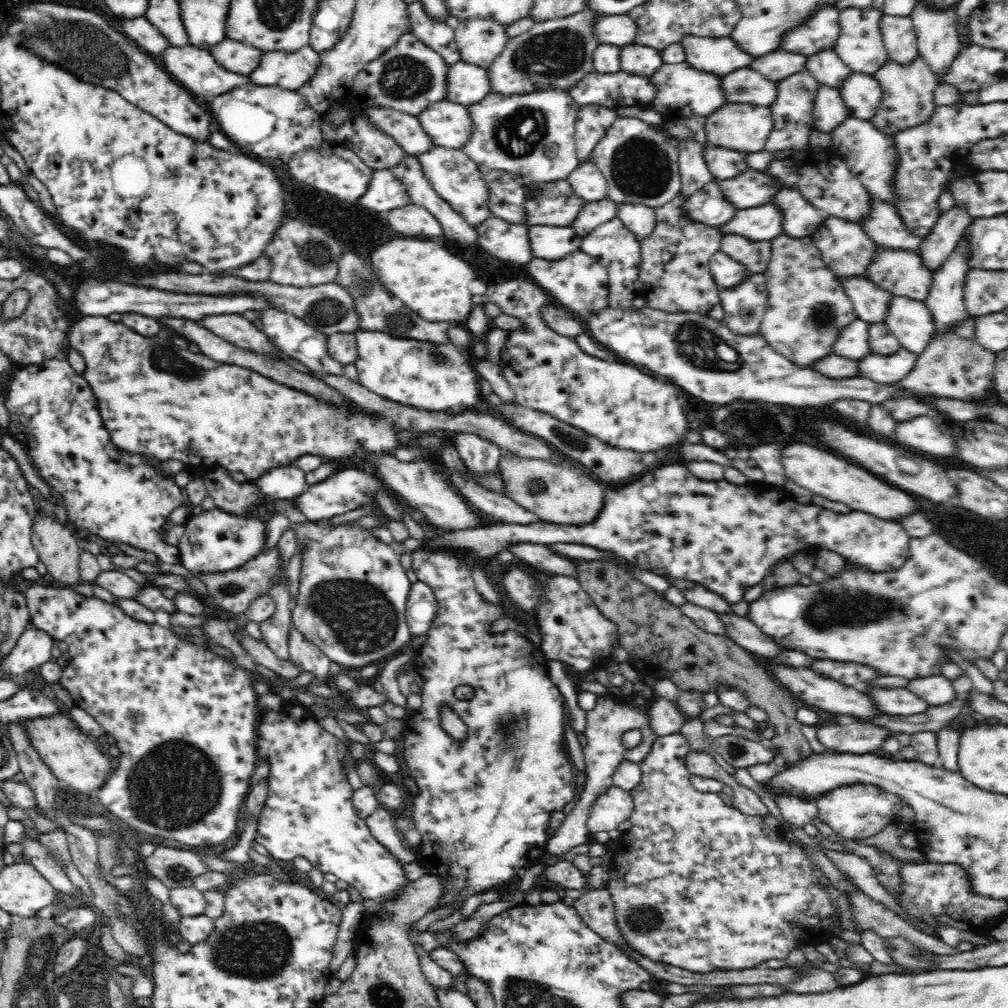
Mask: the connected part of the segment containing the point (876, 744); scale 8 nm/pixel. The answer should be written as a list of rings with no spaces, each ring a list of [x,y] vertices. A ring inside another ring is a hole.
[[[849,721],[817,728],[817,738],[828,751],[866,754],[881,749],[886,736],[898,733],[869,722]]]

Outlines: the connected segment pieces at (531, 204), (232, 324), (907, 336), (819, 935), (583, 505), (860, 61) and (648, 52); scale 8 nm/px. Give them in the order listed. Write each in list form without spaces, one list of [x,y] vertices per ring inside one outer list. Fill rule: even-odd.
[[[567,180],[525,186],[524,223],[526,226],[570,227],[579,216],[585,201],[580,199]]]
[[[218,314],[216,316],[204,316],[199,322],[207,330],[218,337],[240,347],[258,354],[268,355],[282,361],[275,344],[272,344],[266,334],[256,328],[256,324],[246,320],[238,314]]]
[[[892,296],[891,306],[884,319],[902,347],[916,355],[922,354],[935,336],[932,312],[924,301],[906,296]]]
[[[680,732],[657,737],[648,756],[640,762],[642,769],[640,784],[629,791],[634,805],[634,810],[628,817],[632,827],[622,833],[620,840],[614,842],[614,858],[608,862],[610,876],[606,886],[615,906],[615,917],[621,936],[625,940],[625,946],[652,962],[672,964],[690,972],[714,972],[714,970],[752,968],[772,958],[786,959],[790,951],[800,944],[816,945],[829,942],[832,937],[837,936],[831,924],[840,924],[845,931],[860,933],[851,918],[851,902],[847,892],[839,892],[835,886],[831,886],[827,876],[808,859],[803,847],[798,845],[798,839],[788,843],[783,835],[779,835],[764,823],[762,816],[744,814],[735,806],[728,807],[717,793],[698,793],[692,787],[689,779],[691,774],[686,766],[686,754],[690,751],[692,748]]]
[[[504,452],[498,472],[506,485],[506,496],[546,522],[574,526],[590,524],[604,506],[605,494],[600,488],[603,484],[596,484],[590,477],[582,476],[582,472],[558,466],[552,461],[526,459]]]
[[[848,7],[839,10],[840,36],[833,50],[853,72],[872,75],[876,70],[882,68],[882,64],[886,64],[886,60],[889,60],[880,32],[880,18],[883,13],[882,8]]]
[[[636,42],[620,47],[620,68],[624,72],[650,77],[664,63],[660,49]]]

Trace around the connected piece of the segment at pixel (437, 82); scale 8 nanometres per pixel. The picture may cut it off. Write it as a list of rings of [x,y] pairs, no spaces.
[[[404,33],[392,48],[356,74],[352,90],[356,96],[364,98],[369,107],[392,108],[418,116],[430,104],[448,98],[448,68],[449,64],[439,52],[420,41],[414,33]]]

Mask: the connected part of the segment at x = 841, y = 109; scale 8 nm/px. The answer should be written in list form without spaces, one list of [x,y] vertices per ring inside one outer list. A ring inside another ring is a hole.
[[[819,85],[813,103],[813,128],[820,132],[830,133],[850,117],[837,88]]]

